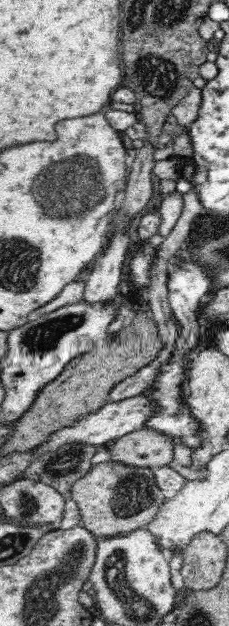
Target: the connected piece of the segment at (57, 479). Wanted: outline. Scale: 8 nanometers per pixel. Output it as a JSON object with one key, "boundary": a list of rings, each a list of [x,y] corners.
{"boundary":[[[67,442],[61,448],[46,451],[39,457],[35,458],[23,472],[19,474],[19,478],[38,480],[44,482],[53,488],[56,488],[65,499],[65,508],[63,516],[58,523],[60,528],[73,528],[81,524],[81,513],[79,505],[72,499],[71,491],[73,483],[77,482],[81,476],[87,474],[91,468],[91,458],[97,454],[98,445],[87,444],[86,442]]]}

